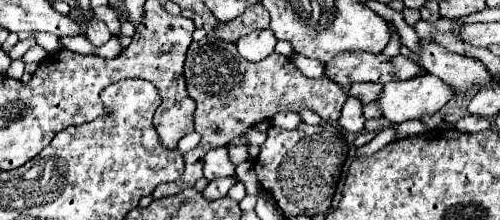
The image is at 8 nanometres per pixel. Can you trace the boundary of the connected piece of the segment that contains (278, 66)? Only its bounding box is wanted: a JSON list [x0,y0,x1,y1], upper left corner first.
[164,38,346,196]

